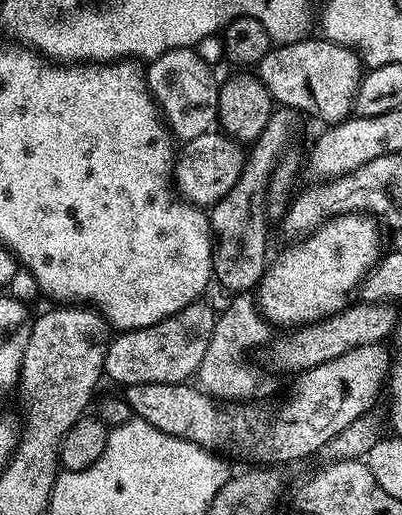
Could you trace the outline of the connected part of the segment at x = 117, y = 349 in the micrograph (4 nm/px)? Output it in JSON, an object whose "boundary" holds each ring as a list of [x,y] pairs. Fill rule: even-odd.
{"boundary":[[[199,300],[148,328],[115,333],[106,347],[105,377],[119,382],[122,388],[136,384],[172,384],[193,379],[204,360],[204,352],[208,352],[215,317],[216,310],[206,300]]]}

